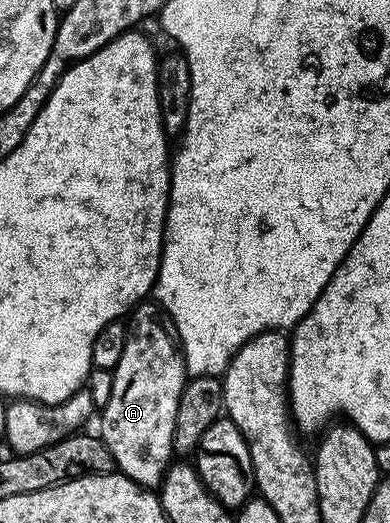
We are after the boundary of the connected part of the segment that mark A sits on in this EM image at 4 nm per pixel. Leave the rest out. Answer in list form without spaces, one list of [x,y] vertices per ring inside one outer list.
[[[146,300],[132,311],[131,319],[127,326],[127,344],[123,344],[123,356],[119,356],[119,364],[116,370],[112,371],[111,378],[113,383],[109,386],[109,399],[105,402],[105,411],[101,414],[101,430],[99,429],[99,436],[107,444],[107,448],[113,457],[114,467],[120,473],[125,474],[135,484],[146,488],[160,487],[162,480],[165,478],[166,472],[169,471],[171,463],[175,458],[175,451],[173,449],[173,437],[175,436],[175,412],[179,412],[179,396],[183,392],[185,383],[187,381],[187,371],[185,369],[185,352],[179,345],[177,331],[170,325],[169,315],[161,309],[156,301]]]

